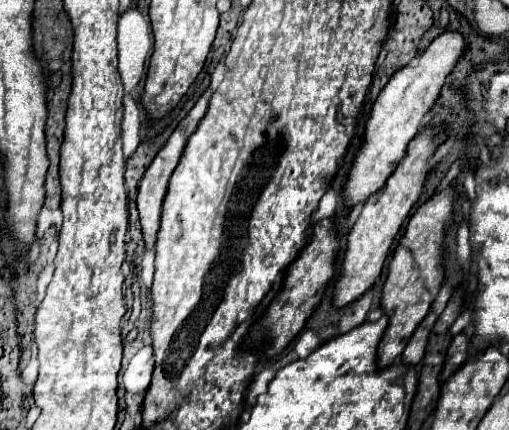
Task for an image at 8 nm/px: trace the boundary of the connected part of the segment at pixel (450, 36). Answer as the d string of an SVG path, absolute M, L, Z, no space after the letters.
M447 28L441 32L431 46L411 64L397 70L393 78L387 82L383 92L373 104L371 118L367 122L367 134L361 150L357 152L357 158L353 162L353 168L349 170L349 180L345 186L345 202L347 206L355 206L363 202L367 196L373 194L373 190L381 188L391 170L403 160L407 154L407 146L417 134L425 114L439 98L439 92L447 80L447 76L453 72L455 64L463 56L465 50L465 36L457 30Z

